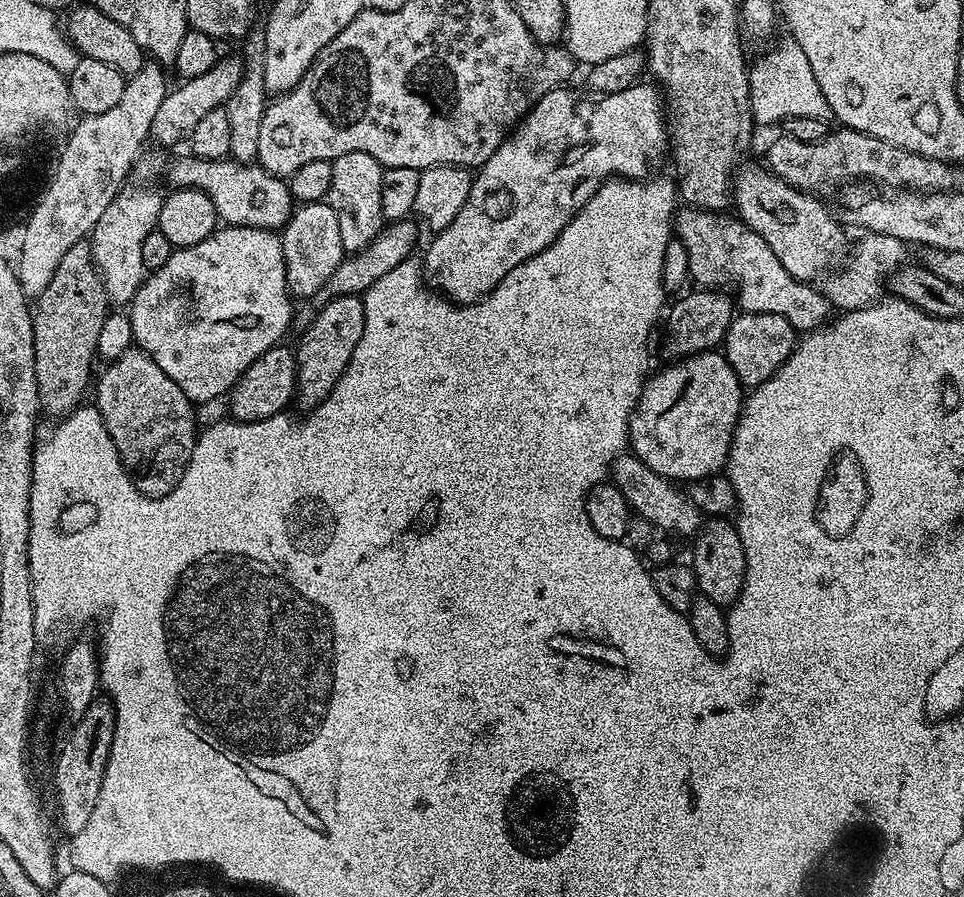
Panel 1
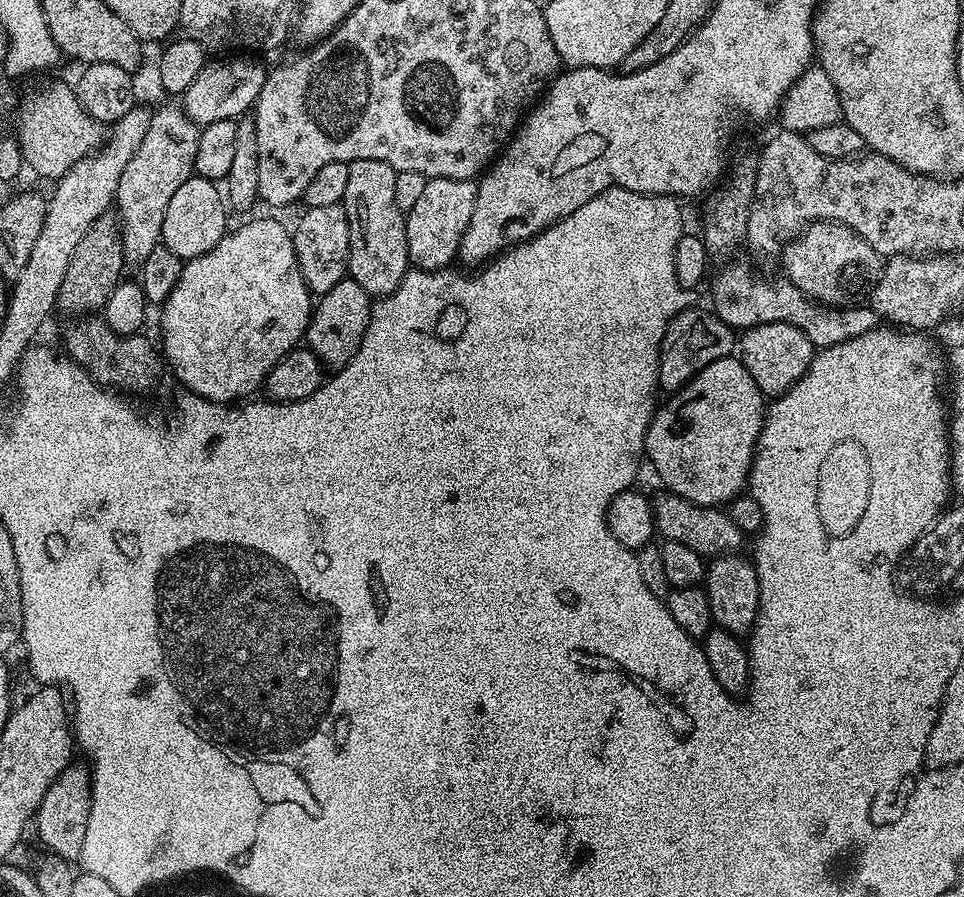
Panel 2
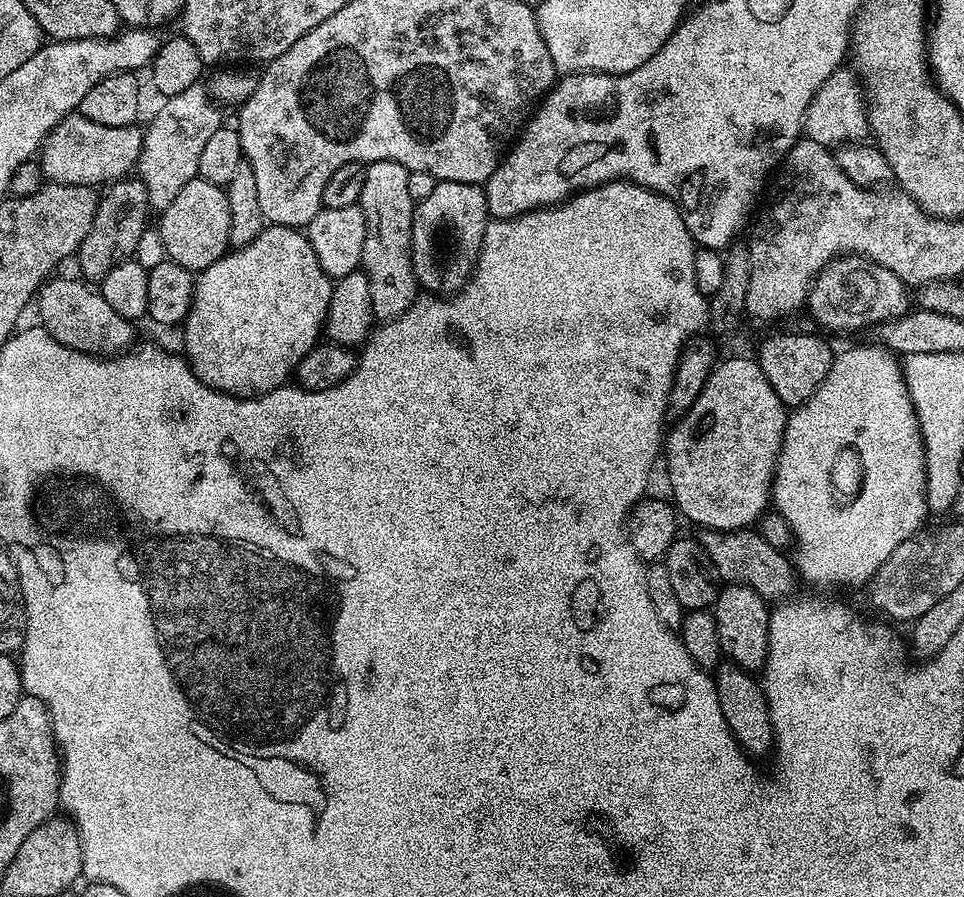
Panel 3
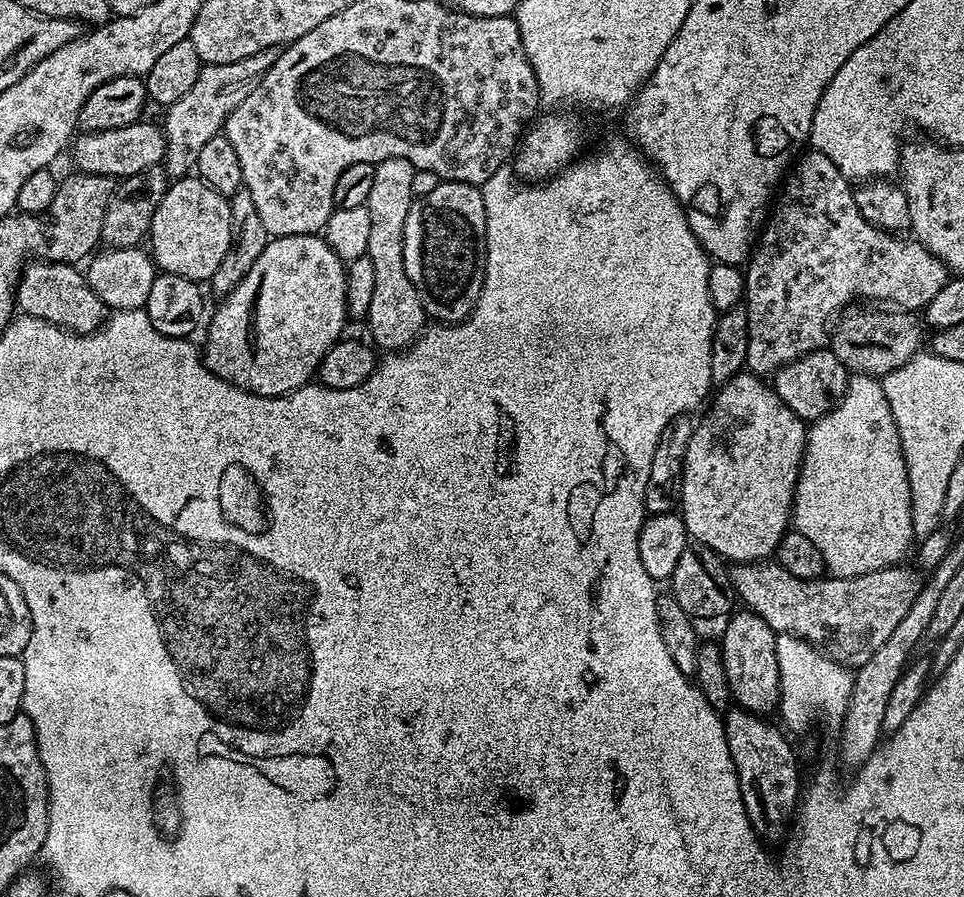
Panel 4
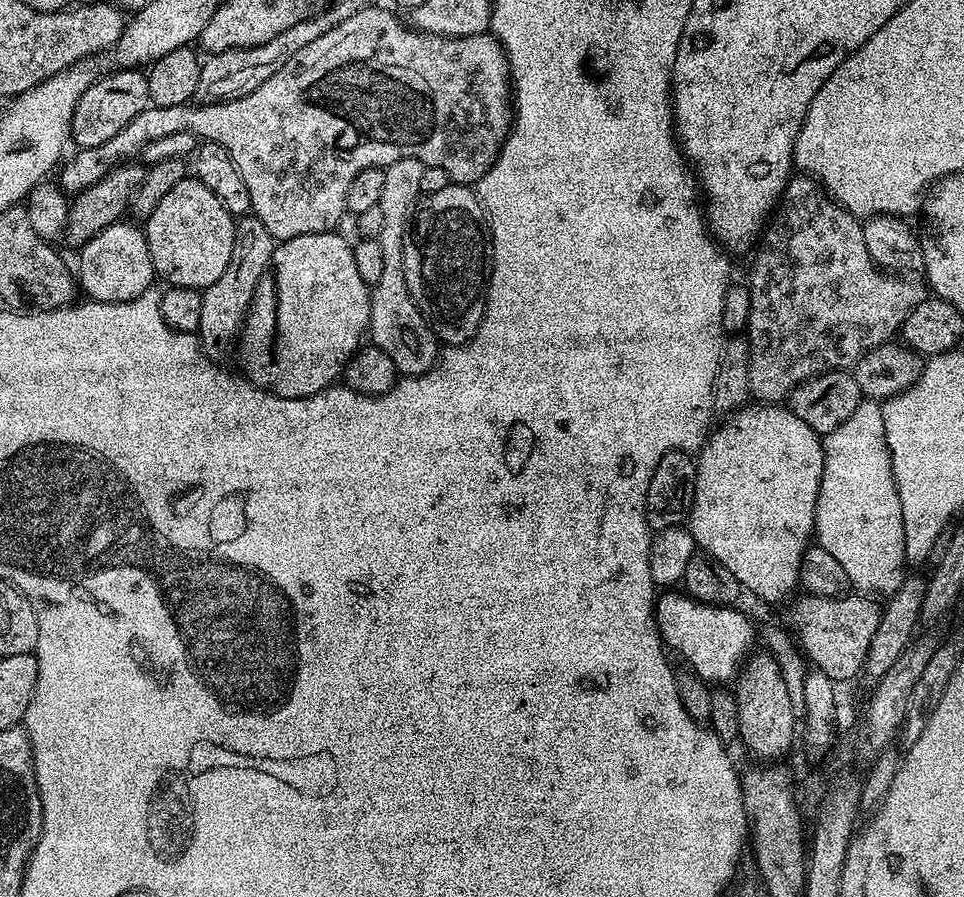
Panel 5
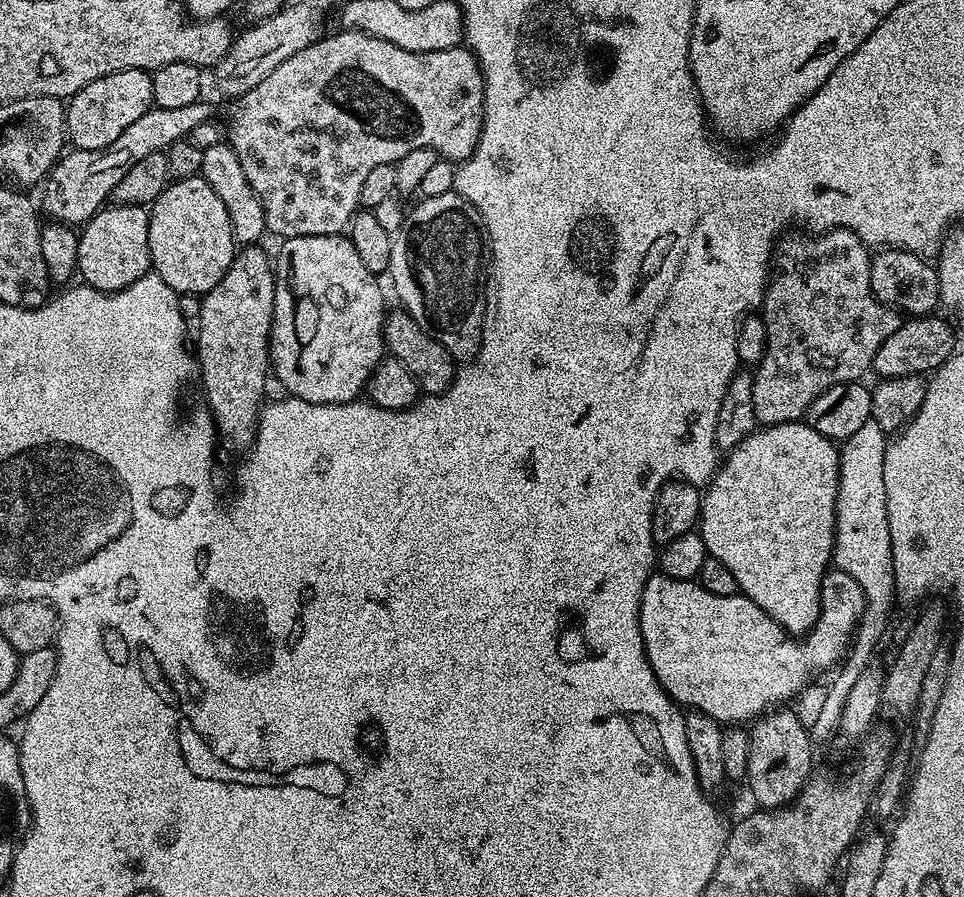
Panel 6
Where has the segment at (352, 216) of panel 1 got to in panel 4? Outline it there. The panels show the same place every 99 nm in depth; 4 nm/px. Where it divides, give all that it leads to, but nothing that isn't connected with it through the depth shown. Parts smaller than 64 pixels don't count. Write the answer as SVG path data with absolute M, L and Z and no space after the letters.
M390 158L376 165L374 186L370 186L370 198L366 205L370 210L370 242L367 256L370 262L374 262L374 298L370 298L366 323L372 331L371 343L377 349L403 350L426 327L421 292L416 289L414 282L410 282L410 274L406 274L404 261L406 214L410 214L410 206L414 199L412 191L415 173L416 168L406 158Z

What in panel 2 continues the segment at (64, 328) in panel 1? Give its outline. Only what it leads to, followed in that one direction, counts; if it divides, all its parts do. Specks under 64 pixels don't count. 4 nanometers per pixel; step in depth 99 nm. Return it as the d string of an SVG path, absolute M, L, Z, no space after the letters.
M112 214L99 216L94 226L90 226L90 230L82 234L82 242L74 246L70 266L66 266L66 278L62 278L62 286L58 290L56 302L59 311L73 312L71 315L76 318L99 313L106 298L110 298L125 275L124 268L126 269L126 261L120 241L120 221Z

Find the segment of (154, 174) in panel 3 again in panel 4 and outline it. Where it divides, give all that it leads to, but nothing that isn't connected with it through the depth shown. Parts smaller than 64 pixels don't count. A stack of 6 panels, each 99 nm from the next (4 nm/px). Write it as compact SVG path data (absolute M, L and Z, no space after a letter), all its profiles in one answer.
M267 48L250 58L242 58L238 62L225 64L204 64L198 74L198 82L190 86L187 94L182 94L178 102L167 105L162 121L165 136L165 156L162 167L169 177L183 178L195 169L198 150L210 142L210 138L221 135L226 118L241 102L250 90L262 82L262 78L274 66L277 49Z

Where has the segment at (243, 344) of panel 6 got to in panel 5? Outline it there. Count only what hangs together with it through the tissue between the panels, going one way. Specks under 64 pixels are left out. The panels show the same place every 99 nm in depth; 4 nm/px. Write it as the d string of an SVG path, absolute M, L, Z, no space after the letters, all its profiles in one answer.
M245 214L236 220L234 250L230 250L230 263L226 270L209 288L202 292L202 318L198 329L198 343L207 356L216 362L222 361L228 351L233 351L234 341L239 337L252 299L258 294L256 288L265 279L264 271L273 267L272 255L276 252L277 241L273 240L270 230L262 226L257 216Z

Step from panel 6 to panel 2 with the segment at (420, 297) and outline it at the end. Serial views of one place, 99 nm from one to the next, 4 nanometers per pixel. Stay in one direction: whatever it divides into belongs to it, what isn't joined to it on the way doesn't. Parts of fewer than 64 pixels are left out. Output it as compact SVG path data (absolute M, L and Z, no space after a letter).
M429 178L418 202L414 202L404 221L409 261L427 272L447 269L447 264L457 259L464 232L472 221L475 201L476 184L472 180Z

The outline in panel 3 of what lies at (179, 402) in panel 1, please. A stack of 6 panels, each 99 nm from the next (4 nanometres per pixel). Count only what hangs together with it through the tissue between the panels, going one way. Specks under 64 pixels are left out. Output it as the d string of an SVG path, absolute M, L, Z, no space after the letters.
M59 276L45 280L34 297L34 309L40 315L39 323L55 340L67 348L101 358L123 354L133 347L137 339L132 329L135 328L133 321L122 318L122 314L112 309L110 302L106 302L106 298L102 298L91 283L80 278L67 280Z

